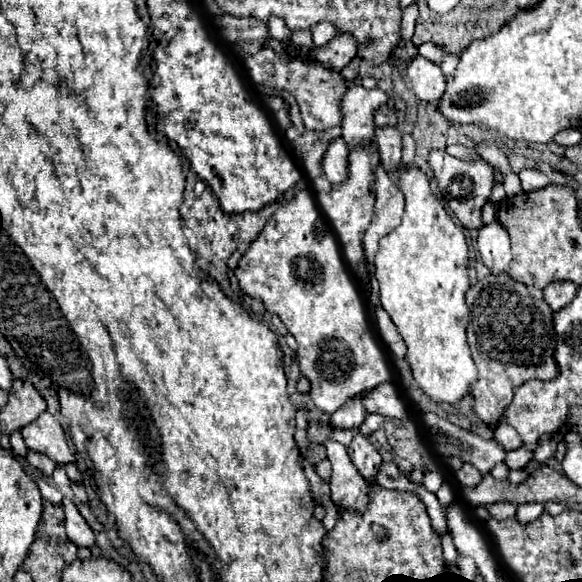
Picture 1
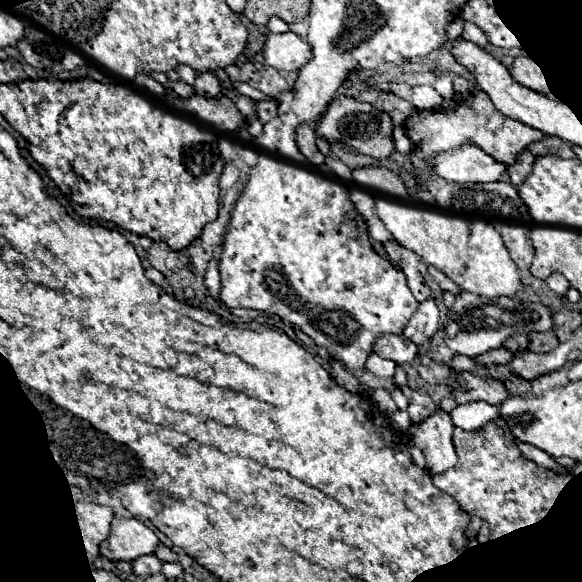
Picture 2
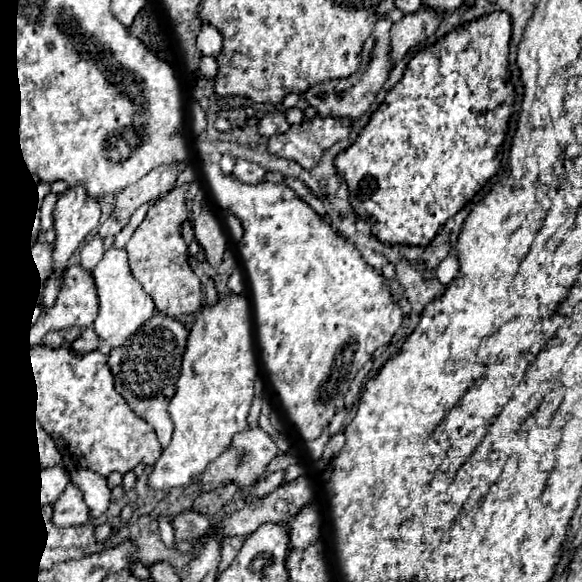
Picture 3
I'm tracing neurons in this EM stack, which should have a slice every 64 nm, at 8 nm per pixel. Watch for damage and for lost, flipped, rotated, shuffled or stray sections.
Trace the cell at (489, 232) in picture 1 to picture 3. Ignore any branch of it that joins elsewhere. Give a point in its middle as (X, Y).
(123, 308)

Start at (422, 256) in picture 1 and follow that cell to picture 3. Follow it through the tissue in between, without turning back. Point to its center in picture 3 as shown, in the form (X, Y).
(223, 348)

